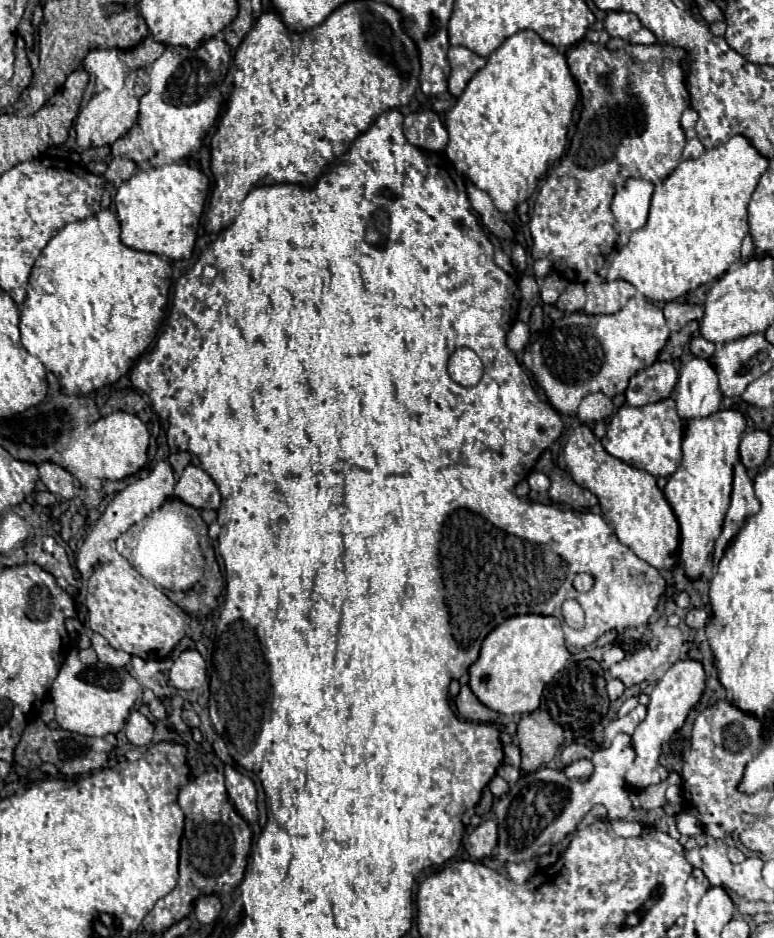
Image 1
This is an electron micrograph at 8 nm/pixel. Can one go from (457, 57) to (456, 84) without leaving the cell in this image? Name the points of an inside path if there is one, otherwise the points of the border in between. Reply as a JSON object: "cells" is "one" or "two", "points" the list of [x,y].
{"cells":"one","points":[[455,71]]}

